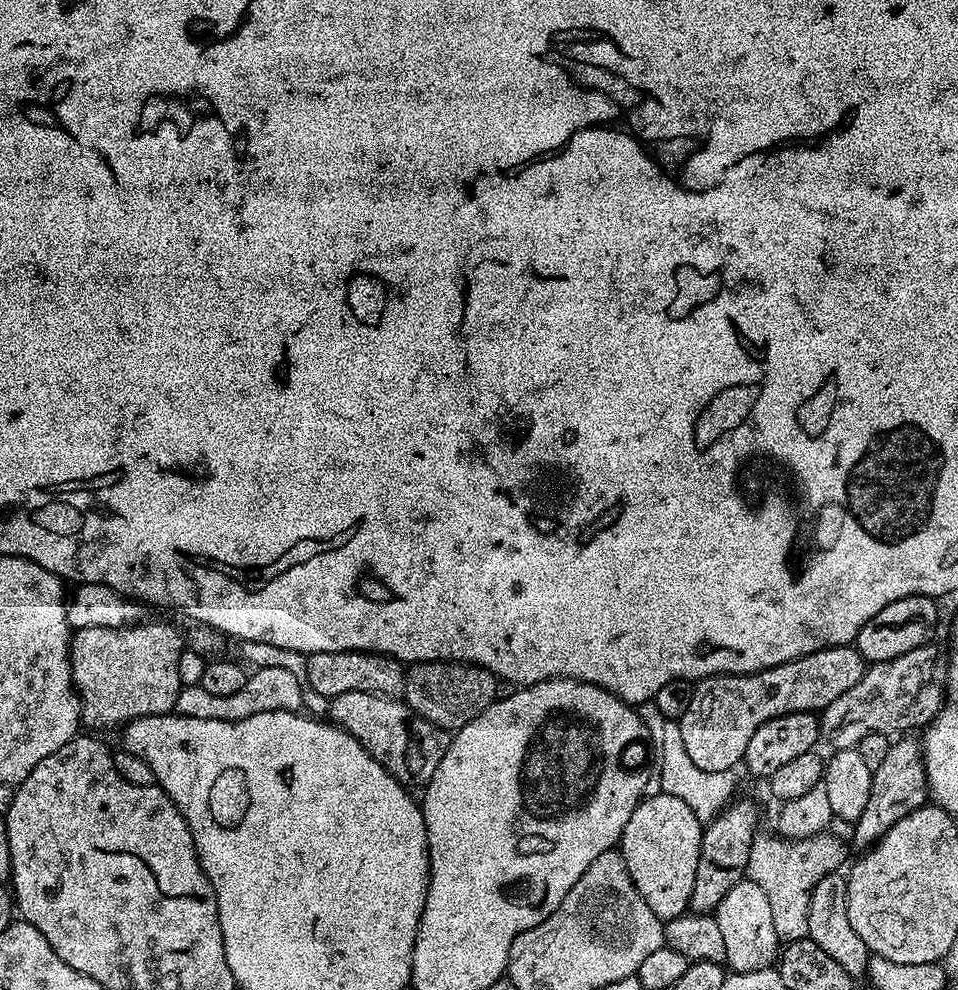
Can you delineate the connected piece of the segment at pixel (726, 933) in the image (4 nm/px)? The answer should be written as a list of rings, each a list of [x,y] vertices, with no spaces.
[[[743,879],[739,885],[722,898],[716,907],[714,919],[722,938],[726,941],[726,962],[738,974],[757,974],[778,956],[778,939],[774,932],[774,923],[770,914],[769,899],[762,887],[750,879]]]

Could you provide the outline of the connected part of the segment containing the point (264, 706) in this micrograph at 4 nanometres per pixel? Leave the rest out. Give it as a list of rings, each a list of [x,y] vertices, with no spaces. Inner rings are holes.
[[[257,667],[249,675],[246,686],[242,686],[242,690],[237,690],[235,694],[215,695],[202,690],[200,686],[181,687],[174,712],[175,715],[186,718],[206,718],[222,722],[238,722],[242,718],[254,718],[254,714],[267,712],[300,712],[304,707],[304,688],[287,670]]]

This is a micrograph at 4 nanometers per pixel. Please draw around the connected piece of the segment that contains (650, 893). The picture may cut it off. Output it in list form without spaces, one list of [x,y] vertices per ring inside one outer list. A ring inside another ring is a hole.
[[[661,791],[652,795],[645,795],[634,814],[630,814],[630,822],[626,822],[620,836],[618,851],[646,906],[654,910],[661,922],[667,922],[689,911],[704,834],[702,822],[685,800]]]

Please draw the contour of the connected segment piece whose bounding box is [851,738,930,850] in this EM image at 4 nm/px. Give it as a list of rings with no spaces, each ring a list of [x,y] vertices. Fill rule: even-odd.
[[[900,738],[889,747],[882,766],[872,769],[872,793],[859,820],[855,821],[856,829],[851,840],[860,850],[875,845],[876,841],[889,832],[906,814],[925,807],[929,799],[928,777],[924,774],[925,754],[919,739]]]

